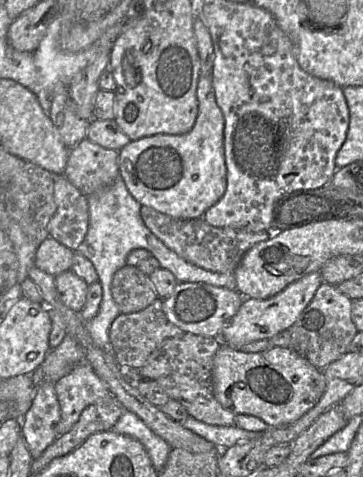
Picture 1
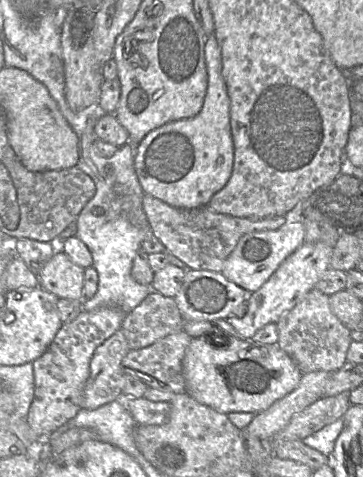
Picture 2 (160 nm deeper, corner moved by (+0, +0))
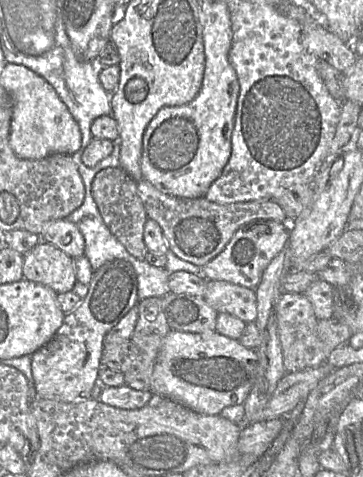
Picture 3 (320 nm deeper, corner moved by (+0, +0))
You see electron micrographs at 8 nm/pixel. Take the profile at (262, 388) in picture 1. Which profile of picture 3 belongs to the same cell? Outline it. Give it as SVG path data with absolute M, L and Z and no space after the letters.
M171 330L164 338L150 380L150 392L172 399L201 414L219 415L229 406L243 405L257 377L258 355L237 340L217 331L202 333Z

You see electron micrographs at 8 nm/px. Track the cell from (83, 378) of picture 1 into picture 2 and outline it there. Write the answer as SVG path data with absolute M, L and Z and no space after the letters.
M121 329L99 345L90 361L90 375L84 387L82 409L94 410L123 394L122 359L129 351Z

